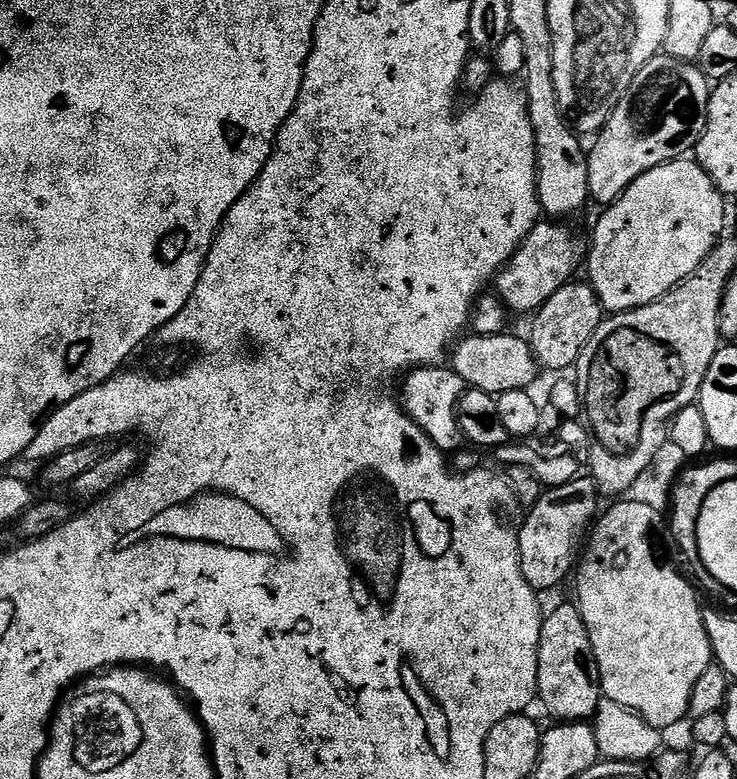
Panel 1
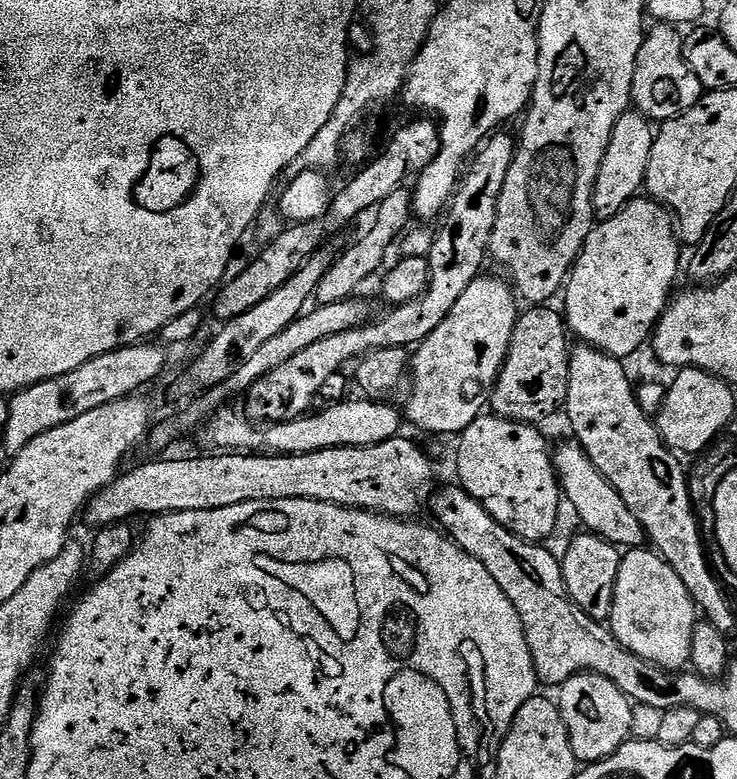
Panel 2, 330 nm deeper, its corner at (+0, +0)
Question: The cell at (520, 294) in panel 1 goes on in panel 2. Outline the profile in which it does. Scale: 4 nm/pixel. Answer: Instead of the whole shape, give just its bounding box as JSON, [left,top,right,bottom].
[406,274,518,436]

